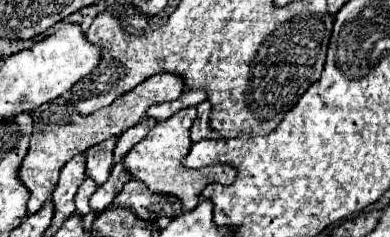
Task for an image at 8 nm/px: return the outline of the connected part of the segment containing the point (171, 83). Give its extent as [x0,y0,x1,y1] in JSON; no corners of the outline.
[19,72,185,214]

